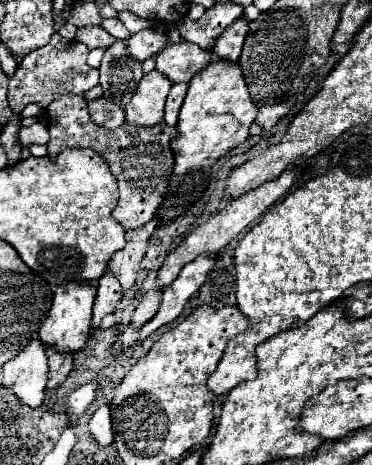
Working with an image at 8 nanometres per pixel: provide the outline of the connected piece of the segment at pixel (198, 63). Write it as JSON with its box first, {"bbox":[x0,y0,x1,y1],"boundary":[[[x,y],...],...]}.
{"bbox":[155,41,213,83],"boundary":[[[179,41],[175,45],[167,45],[161,53],[157,53],[155,61],[155,69],[169,77],[173,83],[189,83],[195,73],[213,61],[213,57],[209,51],[201,49],[195,43]]]}

